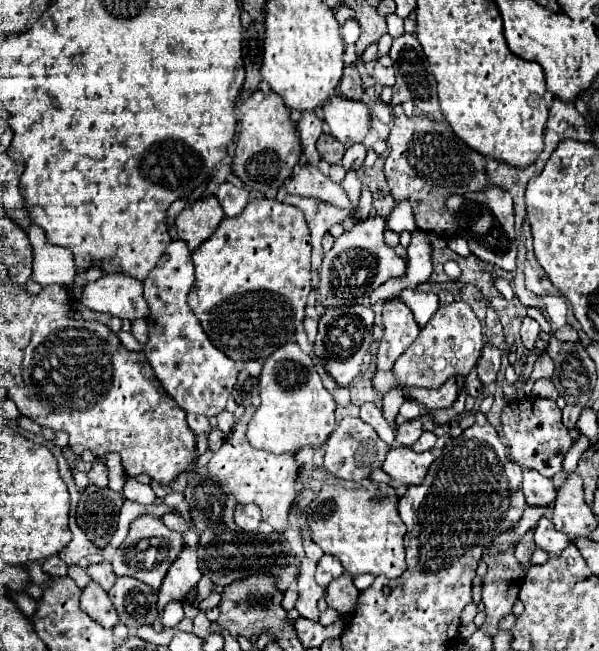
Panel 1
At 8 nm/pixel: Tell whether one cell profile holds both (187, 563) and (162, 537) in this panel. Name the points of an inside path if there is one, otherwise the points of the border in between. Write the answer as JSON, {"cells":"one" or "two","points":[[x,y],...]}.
{"cells":"two","points":[[159,589],[166,577],[168,568],[179,557],[185,545]]}

